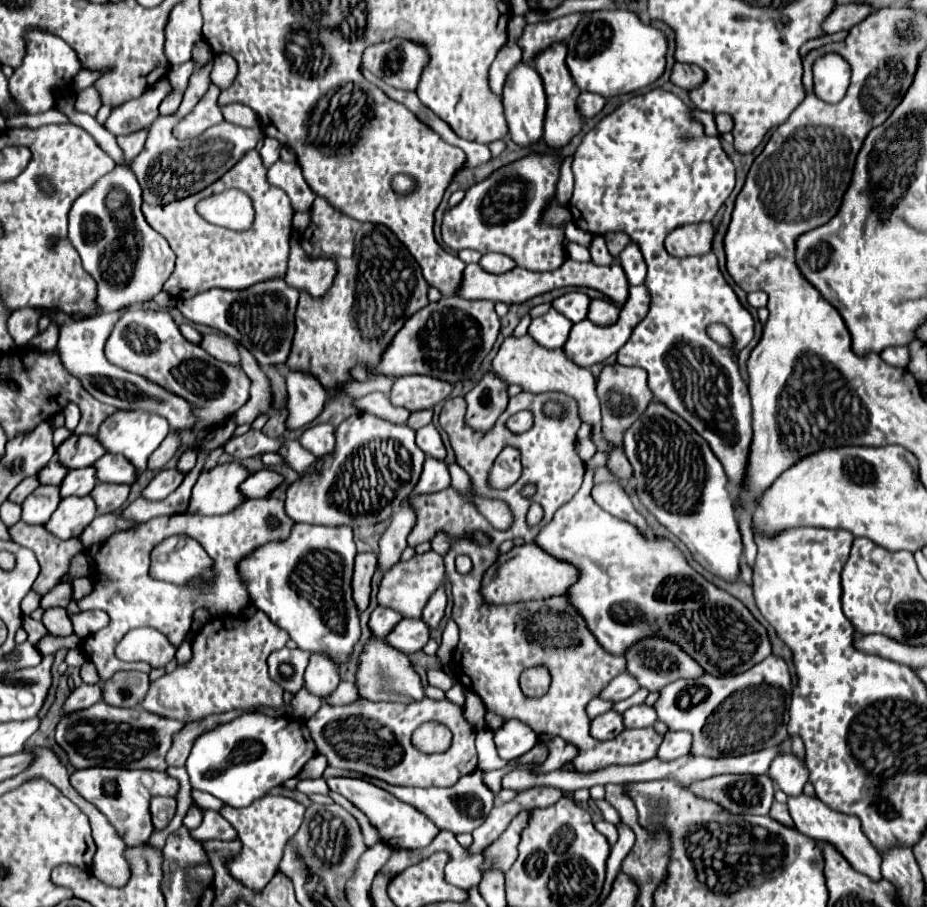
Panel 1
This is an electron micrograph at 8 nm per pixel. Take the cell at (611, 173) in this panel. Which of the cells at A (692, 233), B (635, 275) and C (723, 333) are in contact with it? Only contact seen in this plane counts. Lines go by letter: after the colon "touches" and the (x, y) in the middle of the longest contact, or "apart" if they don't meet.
A: touches (682, 226)
B: touches (643, 257)
C: touches (716, 342)

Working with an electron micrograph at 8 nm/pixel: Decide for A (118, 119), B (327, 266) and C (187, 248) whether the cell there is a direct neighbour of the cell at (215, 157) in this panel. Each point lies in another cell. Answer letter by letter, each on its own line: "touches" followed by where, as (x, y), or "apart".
A: touches (154, 121)
B: apart
C: touches (203, 188)

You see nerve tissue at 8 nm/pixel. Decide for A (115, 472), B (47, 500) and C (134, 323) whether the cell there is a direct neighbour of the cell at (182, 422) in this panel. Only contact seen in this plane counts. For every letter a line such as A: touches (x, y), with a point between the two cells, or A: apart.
A: apart
B: apart
C: touches (149, 380)

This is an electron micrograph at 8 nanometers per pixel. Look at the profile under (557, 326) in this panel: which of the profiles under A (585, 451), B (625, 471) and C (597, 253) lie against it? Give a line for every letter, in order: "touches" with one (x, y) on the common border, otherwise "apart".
A: apart
B: touches (541, 344)
C: apart

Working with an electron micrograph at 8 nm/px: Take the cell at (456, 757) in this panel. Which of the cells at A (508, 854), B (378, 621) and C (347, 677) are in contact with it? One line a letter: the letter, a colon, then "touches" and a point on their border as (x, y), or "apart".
A: apart
B: apart
C: touches (340, 704)

